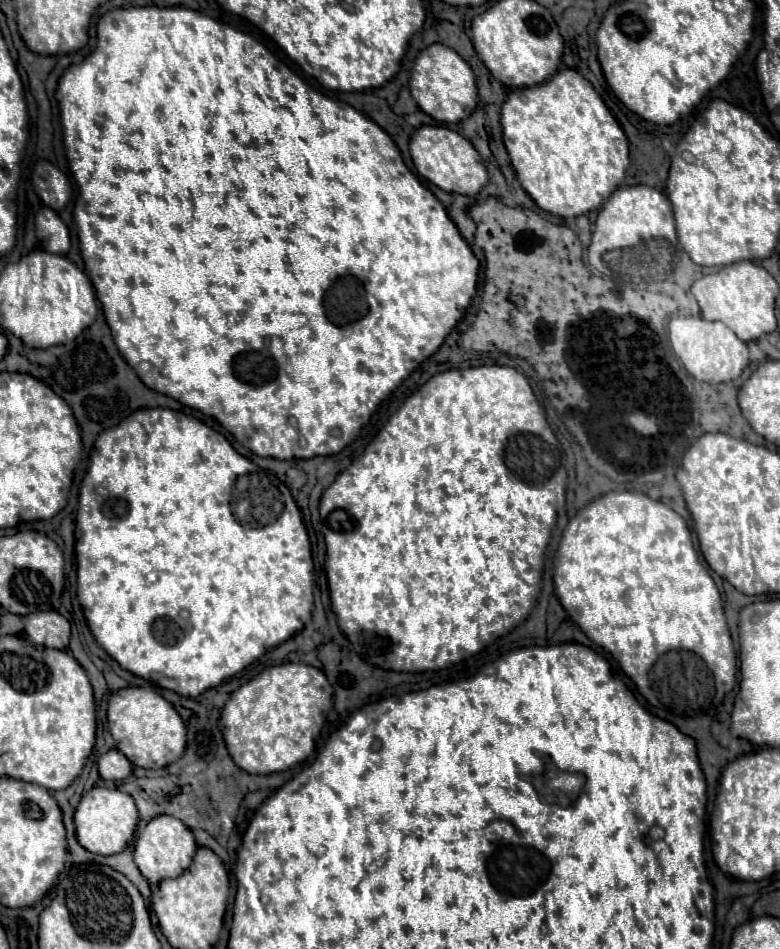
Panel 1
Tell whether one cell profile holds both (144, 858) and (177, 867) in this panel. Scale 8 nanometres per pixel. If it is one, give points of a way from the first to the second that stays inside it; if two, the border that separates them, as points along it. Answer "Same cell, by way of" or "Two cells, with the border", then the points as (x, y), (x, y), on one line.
Same cell, by way of (159, 869)

